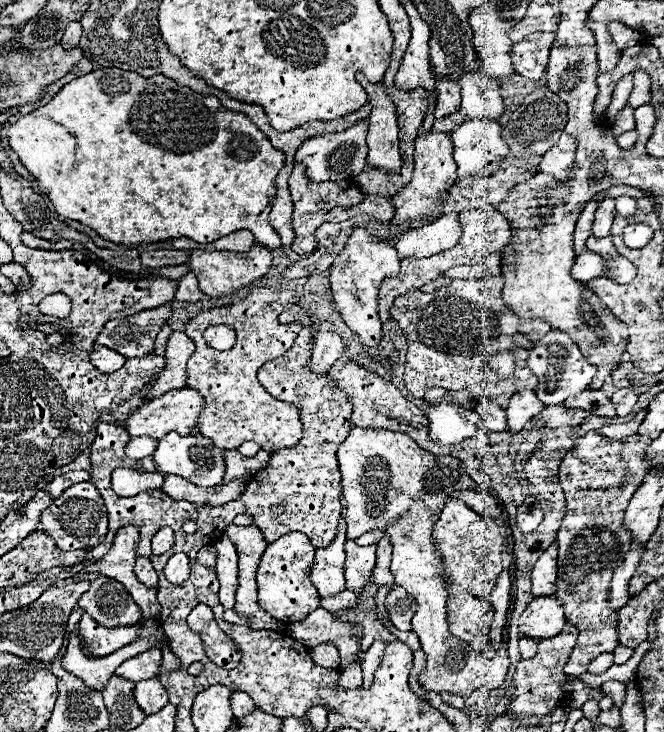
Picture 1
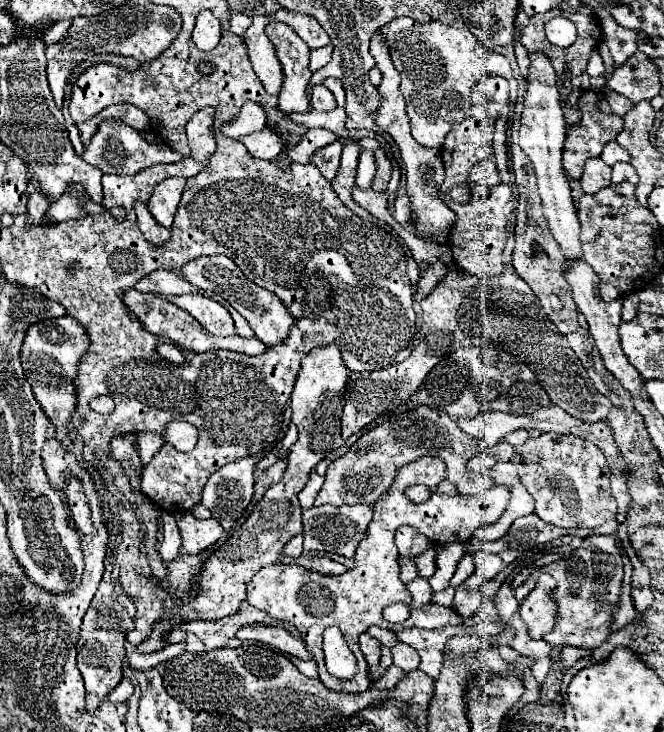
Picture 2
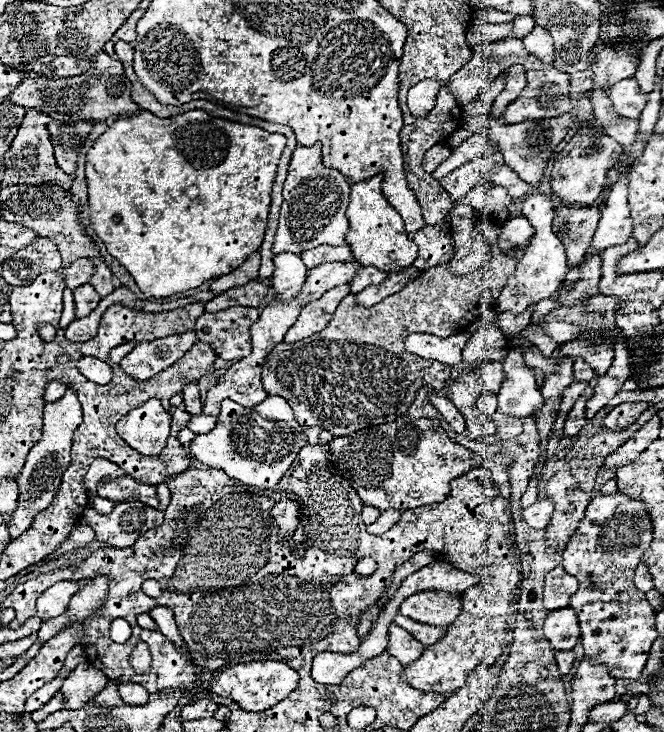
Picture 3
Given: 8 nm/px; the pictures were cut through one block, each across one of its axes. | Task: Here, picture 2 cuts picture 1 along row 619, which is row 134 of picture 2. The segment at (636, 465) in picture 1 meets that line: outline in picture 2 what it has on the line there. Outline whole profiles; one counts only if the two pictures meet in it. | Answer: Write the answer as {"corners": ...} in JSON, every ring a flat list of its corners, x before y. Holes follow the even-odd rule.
{"corners":[[584,90,584,94,580,94,580,102,578,102,578,110,582,114,580,122,576,126,570,126,566,130,566,140,564,140,564,158,562,158,562,164,564,164,564,170,570,178,580,178,582,176,582,166,588,158,592,156,600,156,602,154,602,148,608,140,614,140,616,134,622,130,624,126,624,120,620,116,616,116,610,106,608,106,608,100,604,98,602,92,596,92,596,90]]}

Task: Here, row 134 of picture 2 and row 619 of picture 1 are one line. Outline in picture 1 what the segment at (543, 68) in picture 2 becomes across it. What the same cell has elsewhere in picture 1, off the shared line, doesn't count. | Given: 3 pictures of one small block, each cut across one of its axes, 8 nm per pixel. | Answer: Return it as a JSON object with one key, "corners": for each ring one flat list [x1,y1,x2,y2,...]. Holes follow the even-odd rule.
{"corners":[[554,596,534,598,518,620,520,632,534,640,544,640,560,634,564,624,566,624,564,610]]}

